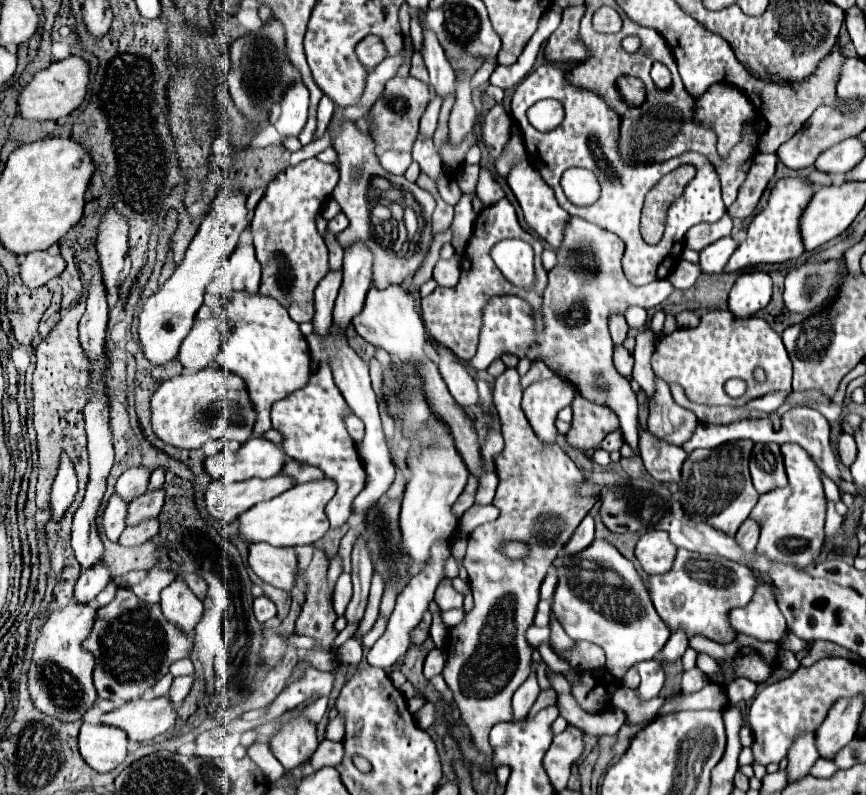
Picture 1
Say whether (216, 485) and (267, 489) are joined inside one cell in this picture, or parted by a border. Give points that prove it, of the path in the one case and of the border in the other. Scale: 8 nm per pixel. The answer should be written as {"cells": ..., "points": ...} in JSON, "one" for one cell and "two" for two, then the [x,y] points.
{"cells":"one","points":[[232,500]]}

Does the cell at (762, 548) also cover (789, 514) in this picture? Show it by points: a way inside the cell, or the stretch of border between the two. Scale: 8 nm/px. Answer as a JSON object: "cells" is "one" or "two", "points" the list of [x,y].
{"cells":"one","points":[[771,528]]}

